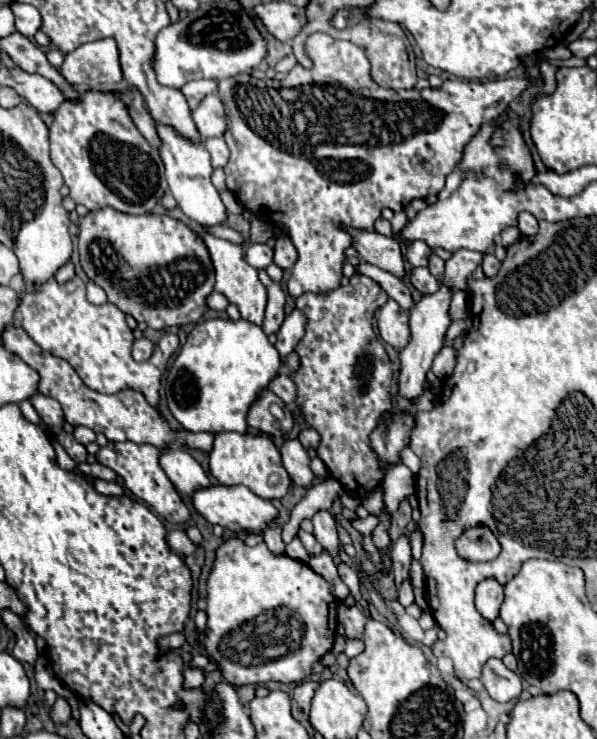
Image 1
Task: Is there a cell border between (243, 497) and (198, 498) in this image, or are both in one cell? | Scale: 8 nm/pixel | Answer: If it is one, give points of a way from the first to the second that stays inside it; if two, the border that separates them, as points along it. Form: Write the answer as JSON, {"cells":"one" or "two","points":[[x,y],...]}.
{"cells":"one","points":[[222,494]]}

